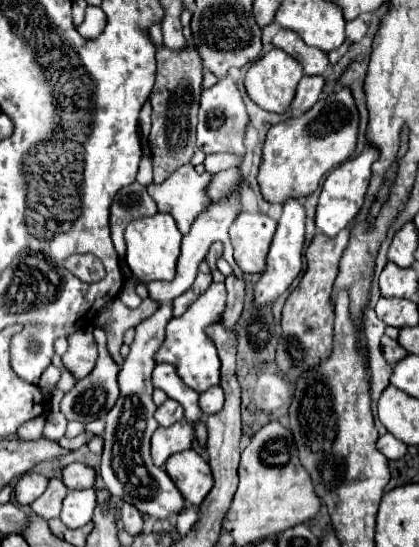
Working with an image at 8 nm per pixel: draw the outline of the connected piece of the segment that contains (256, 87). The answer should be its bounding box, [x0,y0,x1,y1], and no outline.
[244,49,302,113]

